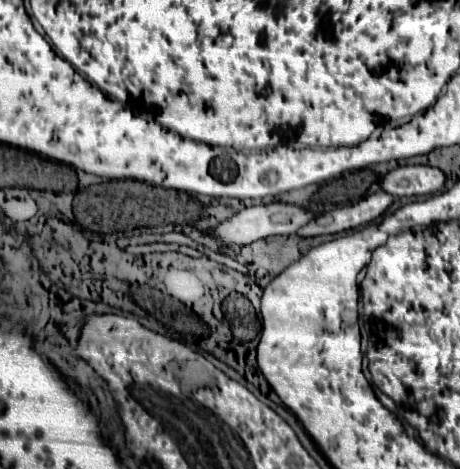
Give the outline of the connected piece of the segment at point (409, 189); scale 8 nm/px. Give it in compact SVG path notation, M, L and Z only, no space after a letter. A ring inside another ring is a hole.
M402 166L384 176L382 188L392 196L424 196L444 186L444 172L434 166Z

